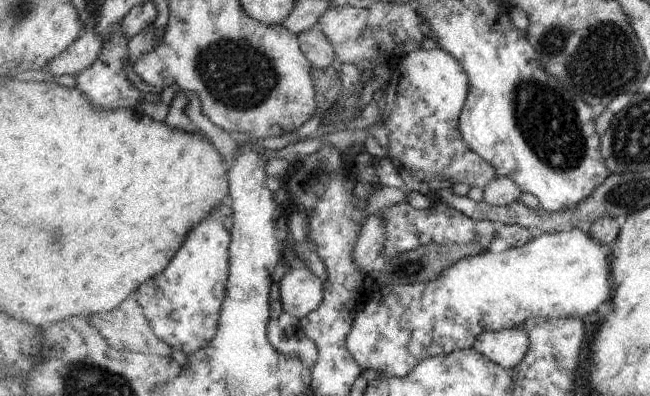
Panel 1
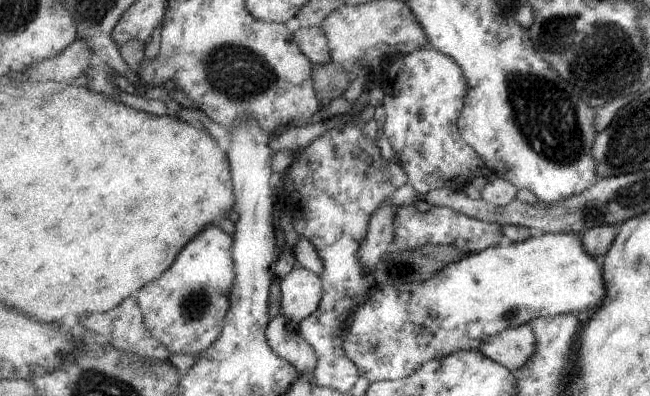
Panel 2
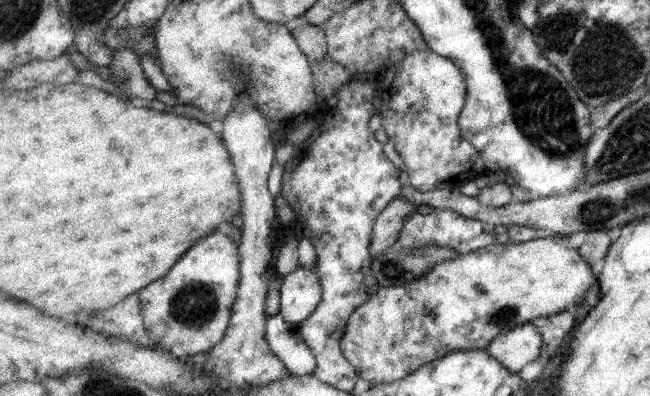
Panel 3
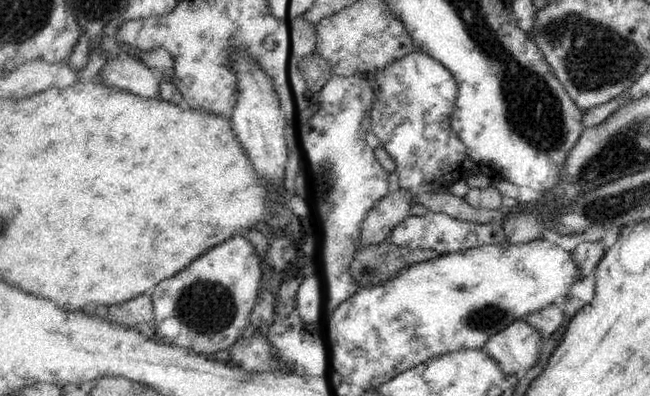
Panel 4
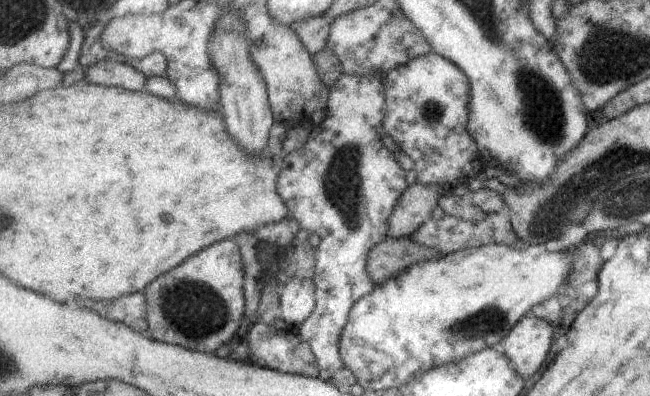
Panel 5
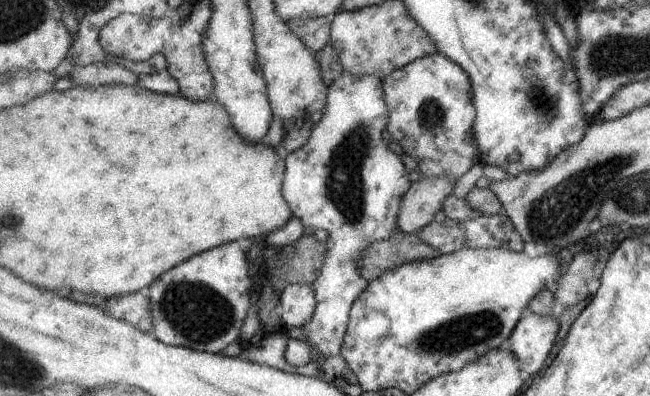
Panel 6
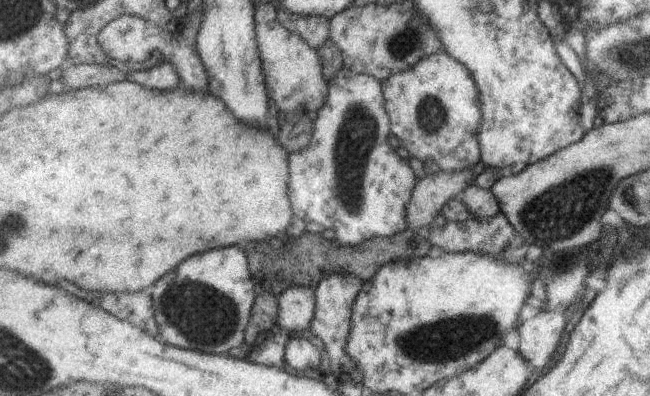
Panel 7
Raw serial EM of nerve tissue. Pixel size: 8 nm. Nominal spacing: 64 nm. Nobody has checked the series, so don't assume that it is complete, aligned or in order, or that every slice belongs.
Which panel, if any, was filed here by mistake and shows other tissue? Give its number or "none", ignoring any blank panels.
none

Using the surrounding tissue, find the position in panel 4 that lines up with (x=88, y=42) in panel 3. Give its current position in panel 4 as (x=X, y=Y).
(x=97, y=42)

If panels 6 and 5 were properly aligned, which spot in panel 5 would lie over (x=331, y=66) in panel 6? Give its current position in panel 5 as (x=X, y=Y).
(x=331, y=66)

